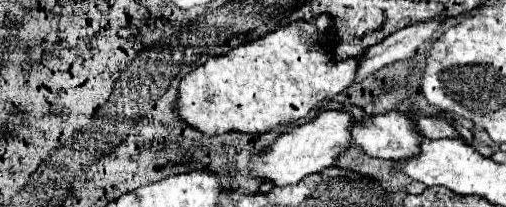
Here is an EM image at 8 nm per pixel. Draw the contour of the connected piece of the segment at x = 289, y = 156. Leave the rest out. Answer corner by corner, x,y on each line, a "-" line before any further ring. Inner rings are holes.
323,111
313,121
299,125
299,127
287,127
281,131
281,137
267,147
263,153
255,153
251,157
251,175
269,179
279,187
285,185
297,185
303,177
311,173
321,173
325,167
331,167
337,163
341,153
353,147
353,115
349,111

